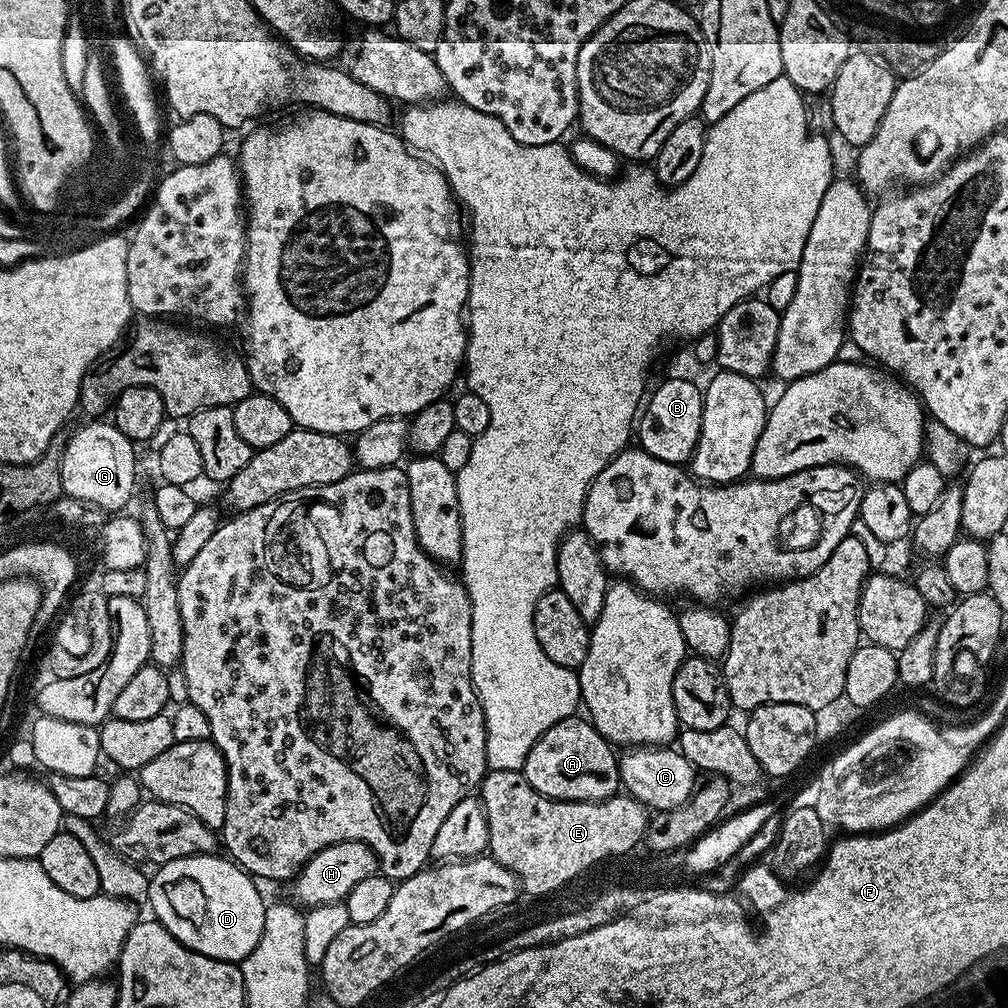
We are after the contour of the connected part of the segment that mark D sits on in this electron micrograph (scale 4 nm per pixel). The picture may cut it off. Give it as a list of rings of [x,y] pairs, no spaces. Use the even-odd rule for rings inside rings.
[[[220,854],[178,858],[174,862],[159,865],[151,873],[150,879],[147,903],[152,906],[151,915],[163,928],[170,930],[172,937],[182,942],[182,946],[198,954],[229,962],[242,962],[251,954],[254,946],[258,946],[264,929],[266,900],[260,897],[256,889],[257,881],[231,859]]]

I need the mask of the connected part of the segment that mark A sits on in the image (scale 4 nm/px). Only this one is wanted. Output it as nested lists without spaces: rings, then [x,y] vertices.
[[[574,715],[550,726],[550,730],[534,742],[522,771],[534,790],[553,800],[605,800],[617,795],[621,787],[620,761],[617,753],[612,752],[615,752],[613,745],[591,720]]]

